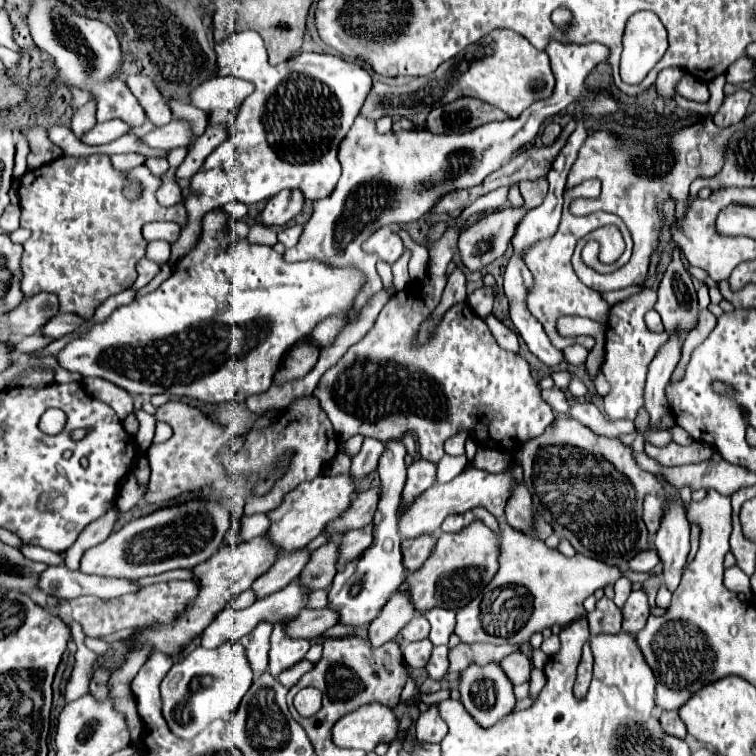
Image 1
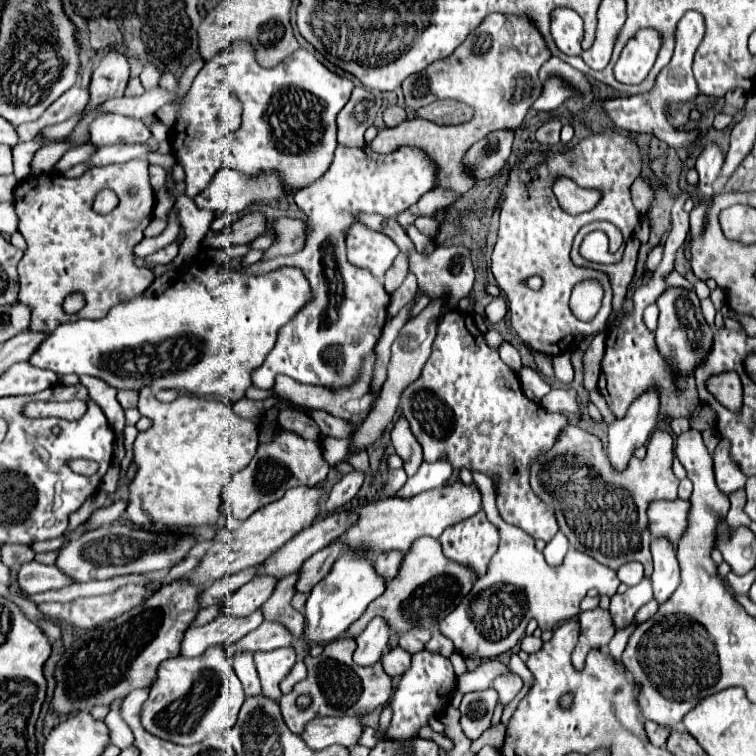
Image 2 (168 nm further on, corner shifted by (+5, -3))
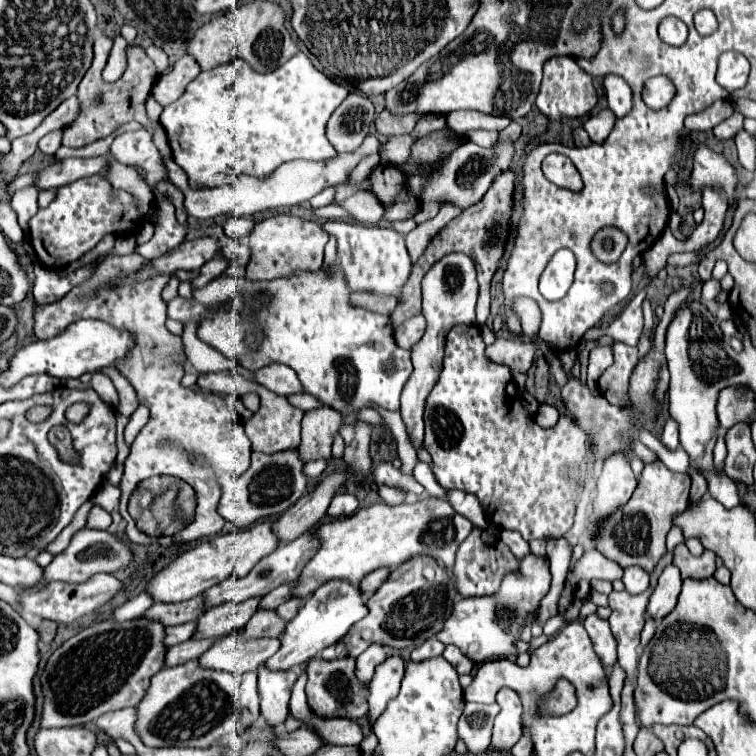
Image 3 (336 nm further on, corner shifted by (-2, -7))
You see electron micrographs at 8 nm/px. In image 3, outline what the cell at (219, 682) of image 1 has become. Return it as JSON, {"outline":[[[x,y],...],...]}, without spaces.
{"outline":[[[191,660],[187,664],[175,666],[175,668],[163,668],[151,678],[151,686],[137,706],[139,720],[137,720],[137,732],[145,746],[161,748],[161,746],[187,746],[187,748],[209,748],[219,738],[239,730],[243,724],[243,706],[239,702],[241,698],[241,682],[223,670],[211,670],[201,668],[197,660]]]}

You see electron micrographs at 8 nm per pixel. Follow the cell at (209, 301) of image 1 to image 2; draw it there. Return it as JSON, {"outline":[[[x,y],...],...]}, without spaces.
{"outline":[[[192,262],[180,268],[170,288],[156,298],[138,296],[114,306],[108,316],[100,320],[82,318],[60,324],[44,338],[28,362],[56,374],[96,376],[114,388],[140,390],[140,386],[152,386],[156,392],[162,388],[176,388],[198,396],[226,396],[228,402],[236,402],[252,384],[252,370],[262,366],[264,358],[276,344],[280,326],[284,326],[306,300],[308,282],[304,282],[304,274],[296,268],[280,268],[266,276],[244,276],[228,272],[222,266]]]}

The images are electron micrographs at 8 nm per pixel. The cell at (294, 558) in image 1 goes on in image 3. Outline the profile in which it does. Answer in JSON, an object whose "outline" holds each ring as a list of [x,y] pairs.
{"outline":[[[249,598],[243,604],[227,602],[223,606],[215,606],[197,620],[197,632],[193,638],[213,638],[213,636],[233,634],[235,630],[239,632],[251,620],[257,608],[259,608],[259,598]]]}

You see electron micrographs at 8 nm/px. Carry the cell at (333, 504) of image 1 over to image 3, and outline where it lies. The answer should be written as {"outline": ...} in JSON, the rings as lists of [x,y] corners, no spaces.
{"outline":[[[261,522],[247,530],[233,530],[229,534],[213,536],[211,540],[199,544],[197,548],[181,554],[165,570],[153,576],[147,586],[147,592],[155,598],[155,602],[185,602],[193,596],[203,594],[203,590],[209,590],[211,586],[215,586],[215,582],[223,582],[227,574],[243,576],[251,572],[251,566],[255,566],[259,558],[271,554],[279,544],[281,540],[273,532],[271,522]]]}

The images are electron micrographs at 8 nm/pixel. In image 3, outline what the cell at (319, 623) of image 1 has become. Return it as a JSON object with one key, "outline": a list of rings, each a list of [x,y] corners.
{"outline":[[[231,634],[225,636],[223,640],[219,640],[217,644],[213,644],[201,658],[201,666],[205,668],[213,668],[213,670],[227,670],[233,676],[241,676],[243,672],[249,670],[257,670],[257,666],[261,666],[267,658],[271,658],[271,654],[275,654],[275,650],[279,650],[279,638],[251,638],[245,640],[243,636]]]}

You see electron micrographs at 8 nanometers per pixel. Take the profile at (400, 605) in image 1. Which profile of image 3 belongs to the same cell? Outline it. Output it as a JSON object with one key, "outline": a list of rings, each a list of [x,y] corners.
{"outline":[[[375,644],[375,646],[369,646],[367,652],[363,652],[361,656],[357,656],[357,678],[361,682],[369,682],[375,674],[375,668],[387,658],[387,646],[383,644]]]}

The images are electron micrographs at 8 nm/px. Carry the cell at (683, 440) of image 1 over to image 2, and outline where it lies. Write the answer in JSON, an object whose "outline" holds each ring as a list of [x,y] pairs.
{"outline":[[[654,390],[642,394],[622,420],[608,426],[608,460],[616,472],[628,466],[634,450],[644,446],[658,422],[658,394]]]}

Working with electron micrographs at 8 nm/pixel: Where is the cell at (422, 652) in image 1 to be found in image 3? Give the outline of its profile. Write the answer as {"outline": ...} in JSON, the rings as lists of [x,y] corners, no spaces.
{"outline":[[[389,656],[377,666],[375,676],[369,684],[369,716],[371,722],[387,708],[387,702],[399,694],[399,686],[405,674],[405,660],[401,656]]]}

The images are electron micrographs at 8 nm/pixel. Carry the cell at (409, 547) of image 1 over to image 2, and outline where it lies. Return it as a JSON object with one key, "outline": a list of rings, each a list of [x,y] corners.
{"outline":[[[384,552],[384,554],[376,556],[376,560],[374,560],[376,574],[380,574],[384,580],[392,580],[396,576],[396,570],[400,568],[402,558],[404,558],[404,554],[400,554],[400,552]]]}

